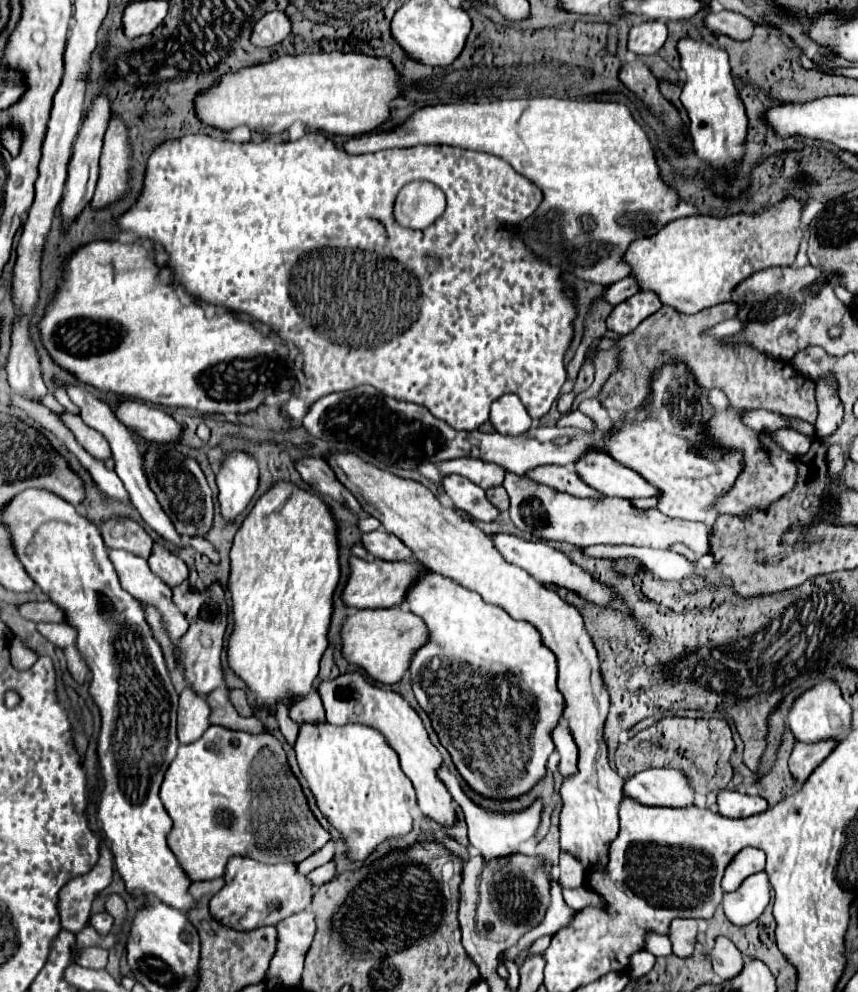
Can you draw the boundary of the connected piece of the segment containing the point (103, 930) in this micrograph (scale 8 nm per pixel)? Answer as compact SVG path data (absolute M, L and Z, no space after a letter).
M97 913L97 915L93 915L91 925L95 927L95 931L99 935L107 935L111 931L111 927L113 927L113 917L109 913Z

